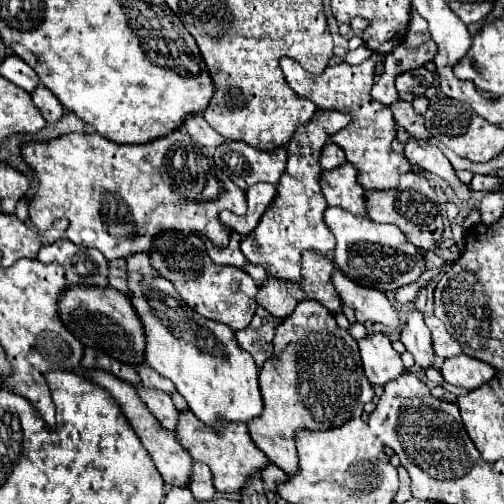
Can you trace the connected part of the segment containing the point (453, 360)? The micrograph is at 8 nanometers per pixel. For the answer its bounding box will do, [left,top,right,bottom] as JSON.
[441,354,497,390]

